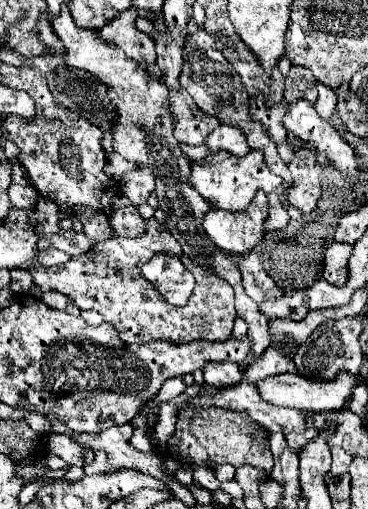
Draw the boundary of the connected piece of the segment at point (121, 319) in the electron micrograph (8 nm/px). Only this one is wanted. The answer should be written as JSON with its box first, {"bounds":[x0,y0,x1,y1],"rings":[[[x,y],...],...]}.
{"bounds":[27,218,235,344],"rings":[[[155,218],[147,220],[147,228],[143,236],[137,238],[111,238],[105,242],[97,242],[89,252],[71,258],[65,264],[43,268],[31,266],[27,268],[33,276],[33,282],[41,288],[41,292],[57,290],[69,296],[79,310],[97,310],[107,322],[115,326],[119,338],[125,344],[145,344],[153,340],[165,340],[171,344],[189,344],[195,340],[223,342],[231,336],[233,320],[235,320],[235,304],[233,304],[233,288],[227,280],[217,274],[205,270],[203,266],[189,260],[179,248],[177,254],[183,258],[185,266],[195,274],[197,286],[183,308],[173,308],[167,304],[151,286],[151,282],[143,276],[141,266],[151,260],[151,250],[173,248],[169,240],[171,232],[167,224],[159,224]]]}

